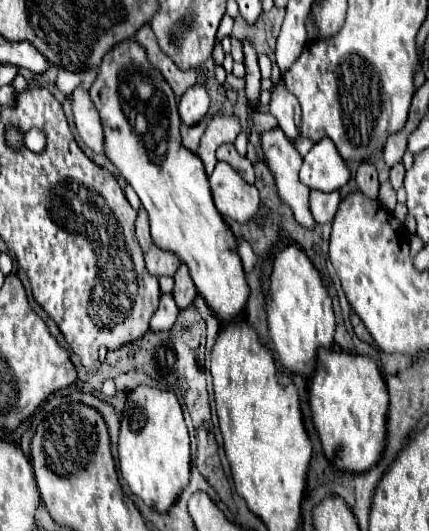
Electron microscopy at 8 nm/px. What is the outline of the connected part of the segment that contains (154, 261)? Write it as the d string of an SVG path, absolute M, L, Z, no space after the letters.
M140 208L140 214L136 218L136 236L138 236L140 248L144 252L144 262L146 262L148 272L154 276L174 276L180 266L180 260L176 254L154 246L150 232L148 232L148 218L146 218L144 208Z

